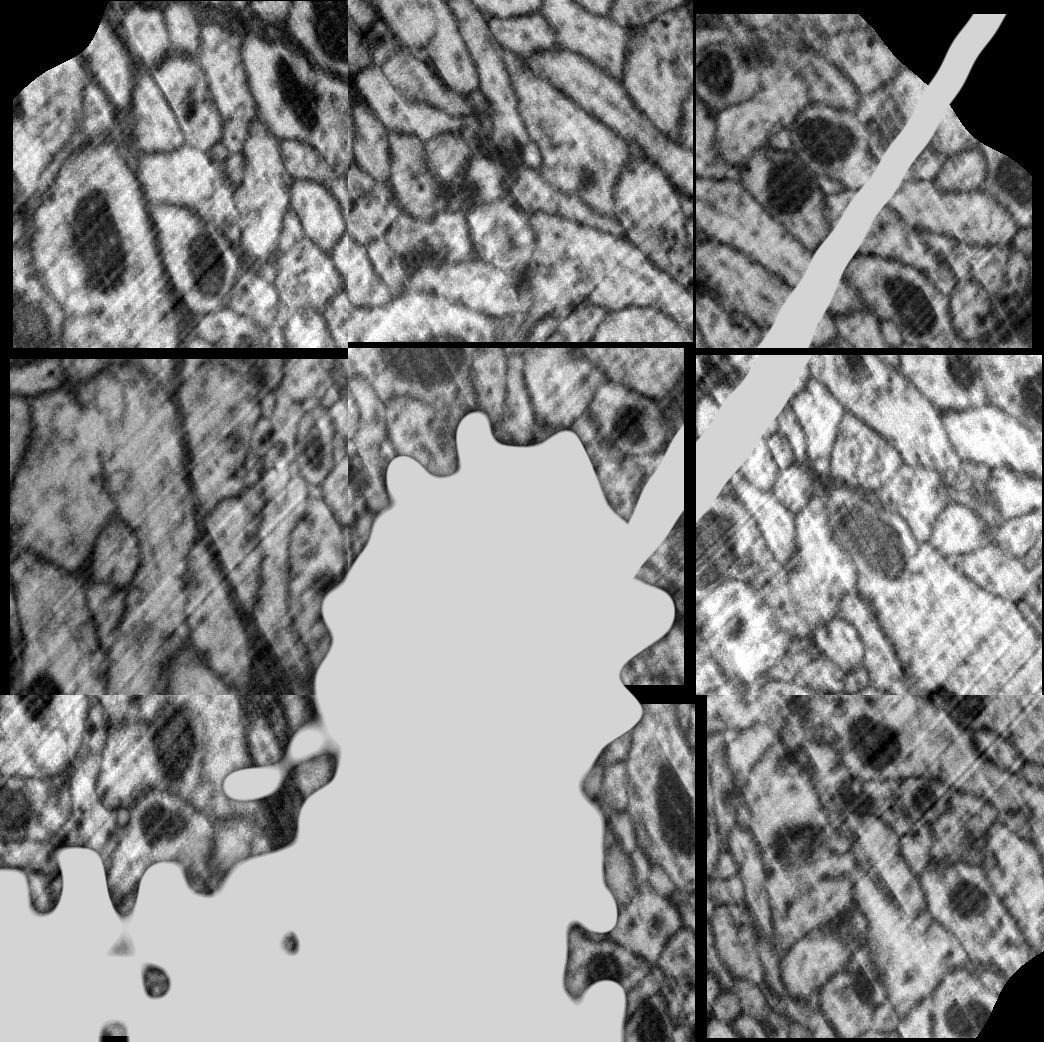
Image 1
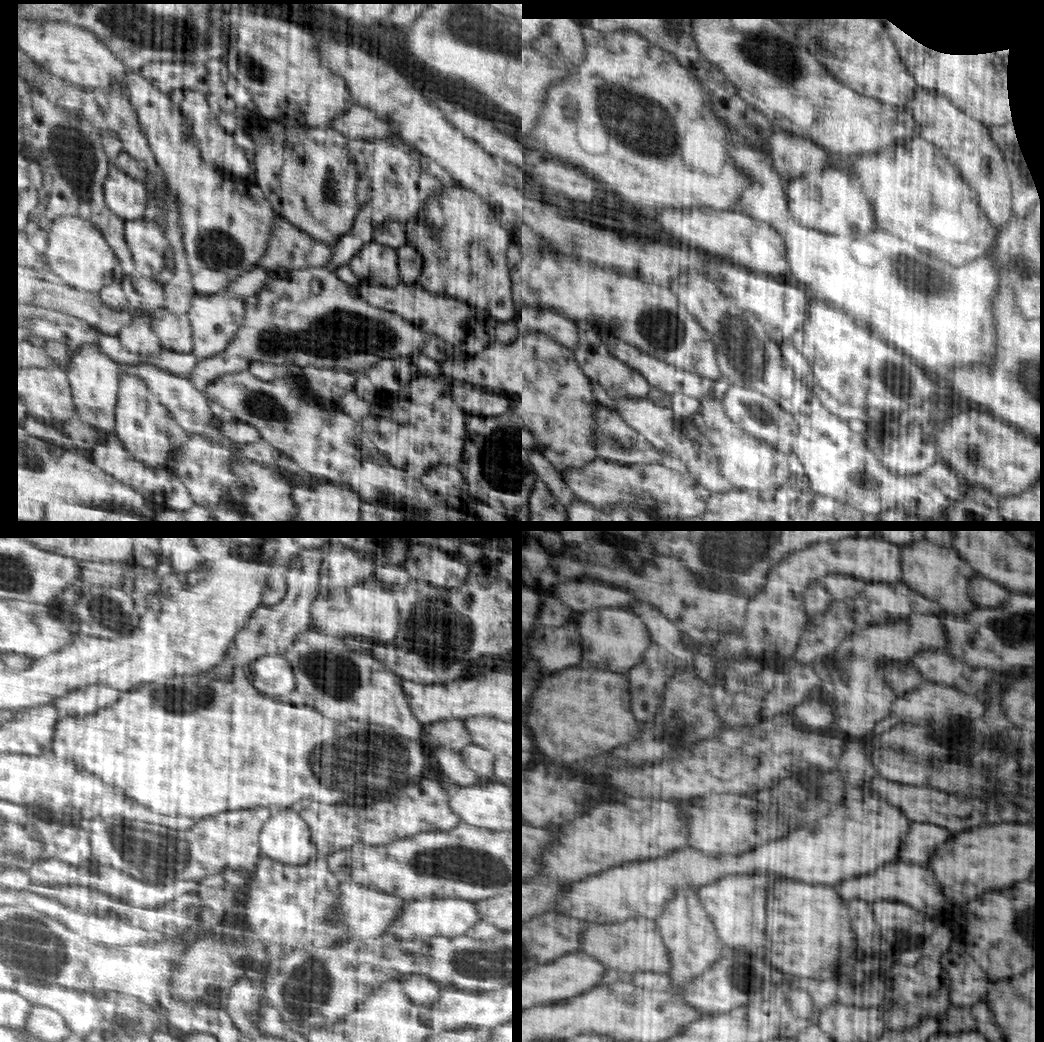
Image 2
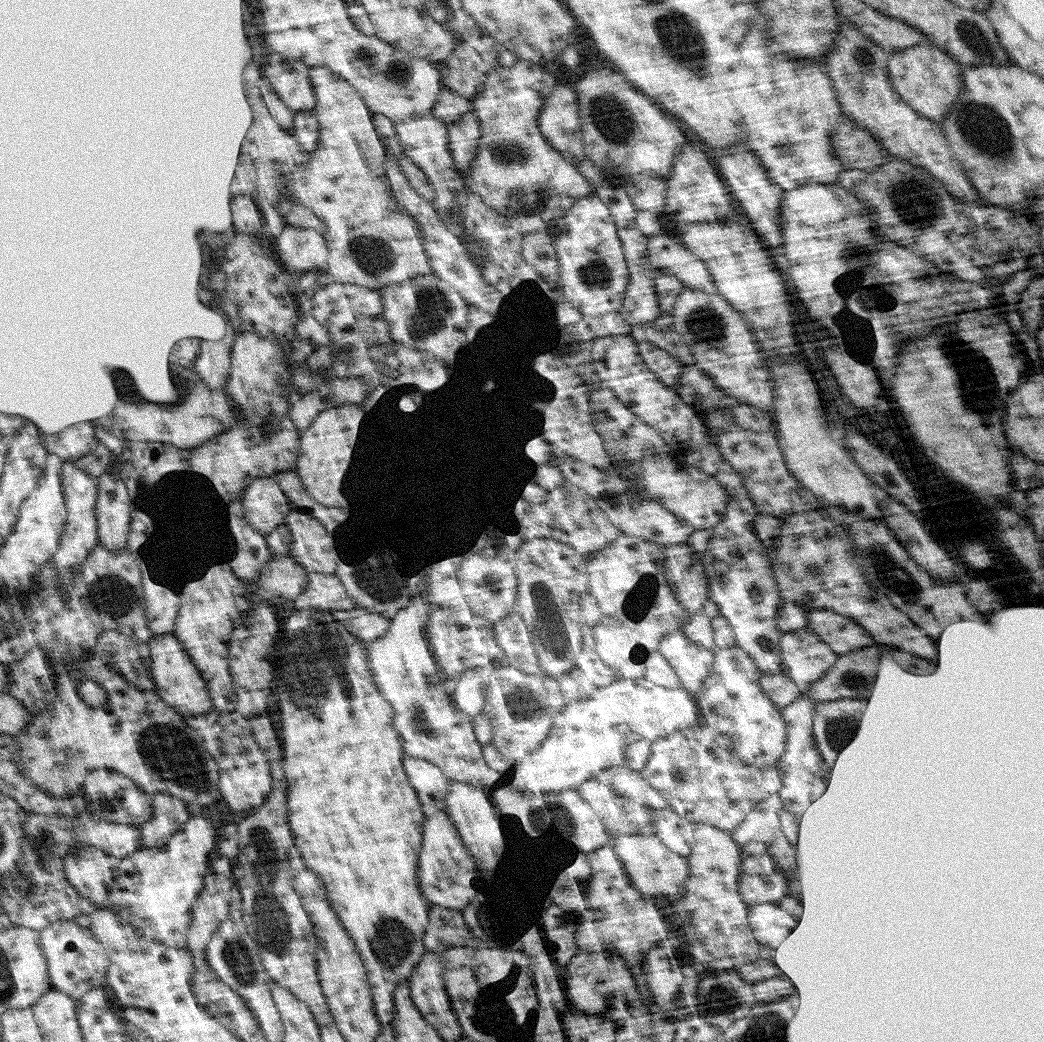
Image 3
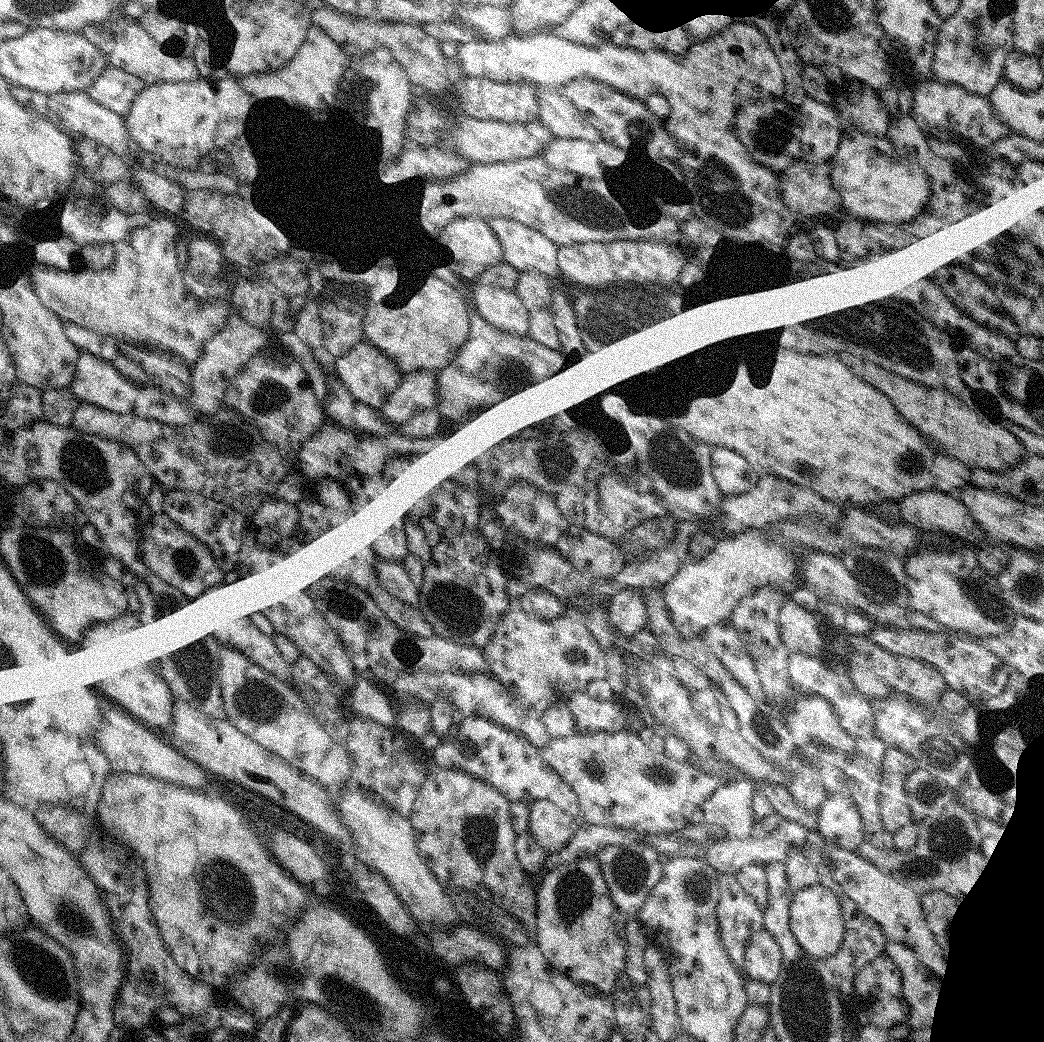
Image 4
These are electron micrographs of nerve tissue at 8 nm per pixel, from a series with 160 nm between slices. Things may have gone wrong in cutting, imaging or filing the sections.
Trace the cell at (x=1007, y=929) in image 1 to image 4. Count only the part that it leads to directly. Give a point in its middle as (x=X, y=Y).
(x=970, y=669)

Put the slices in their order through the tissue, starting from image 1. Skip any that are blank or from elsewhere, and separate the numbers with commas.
1, 2, 4, 3

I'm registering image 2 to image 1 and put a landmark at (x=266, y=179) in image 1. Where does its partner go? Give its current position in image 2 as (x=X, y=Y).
(x=978, y=546)

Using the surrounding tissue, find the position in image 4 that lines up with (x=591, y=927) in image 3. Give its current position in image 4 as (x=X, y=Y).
(x=863, y=666)

